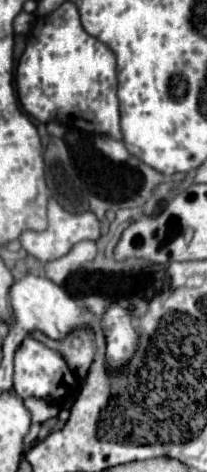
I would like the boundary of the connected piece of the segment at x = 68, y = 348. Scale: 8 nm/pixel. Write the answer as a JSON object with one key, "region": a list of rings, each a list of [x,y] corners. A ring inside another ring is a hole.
{"region":[[[33,331],[29,333],[29,337],[45,343],[49,349],[55,349],[63,355],[65,363],[69,365],[69,369],[83,379],[87,375],[89,363],[93,361],[93,353],[95,353],[95,339],[93,339],[93,331],[73,331],[65,341],[53,341],[49,337],[45,337],[41,331]]]}

